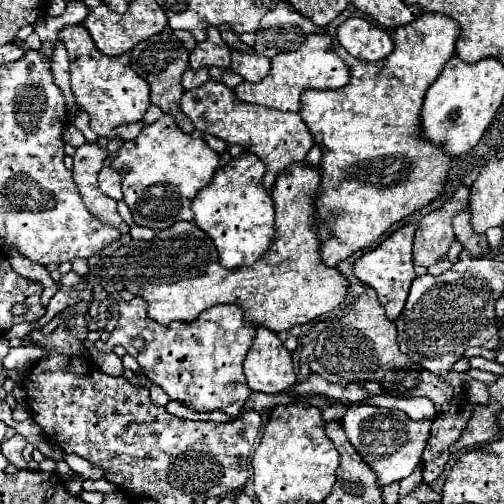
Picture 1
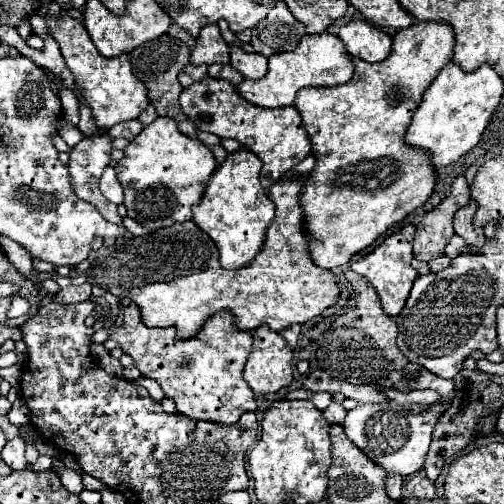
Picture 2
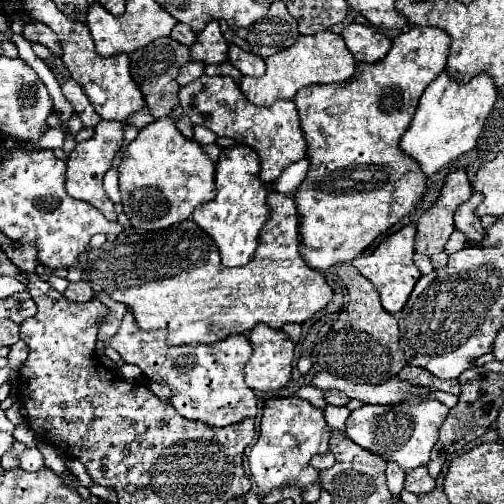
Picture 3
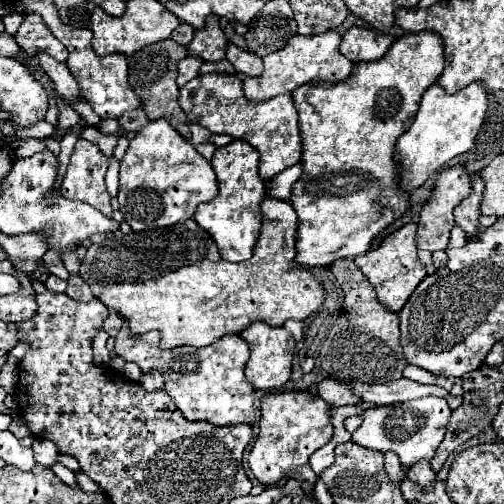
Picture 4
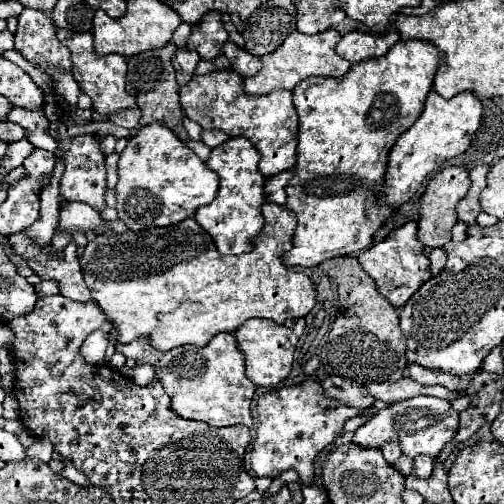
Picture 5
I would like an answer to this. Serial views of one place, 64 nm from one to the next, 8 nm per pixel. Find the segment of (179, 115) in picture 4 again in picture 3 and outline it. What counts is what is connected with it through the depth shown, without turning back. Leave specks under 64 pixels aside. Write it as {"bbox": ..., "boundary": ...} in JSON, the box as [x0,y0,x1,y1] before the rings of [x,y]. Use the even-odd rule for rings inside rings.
{"bbox":[130,38,192,138],"boundary":[[[160,38],[154,44],[150,44],[148,48],[130,54],[130,60],[132,60],[132,78],[140,86],[142,94],[144,94],[144,100],[146,100],[146,104],[150,108],[150,114],[154,118],[162,118],[162,116],[172,118],[176,128],[182,132],[182,136],[192,138],[192,122],[186,118],[184,110],[178,104],[178,90],[180,90],[180,86],[174,80],[178,68],[184,62],[190,60],[188,46],[182,46],[182,44],[174,42],[172,38]]]}

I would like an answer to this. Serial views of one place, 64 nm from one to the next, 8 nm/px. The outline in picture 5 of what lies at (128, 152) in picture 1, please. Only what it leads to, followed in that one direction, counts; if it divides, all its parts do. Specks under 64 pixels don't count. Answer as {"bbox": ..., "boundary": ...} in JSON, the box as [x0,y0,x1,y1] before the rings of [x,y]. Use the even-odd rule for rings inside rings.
{"bbox":[116,124,218,228],"boundary":[[[148,124],[140,128],[126,144],[118,162],[116,210],[118,218],[130,228],[172,226],[180,220],[192,218],[200,206],[214,200],[218,192],[218,176],[182,142],[174,132],[162,124]]]}

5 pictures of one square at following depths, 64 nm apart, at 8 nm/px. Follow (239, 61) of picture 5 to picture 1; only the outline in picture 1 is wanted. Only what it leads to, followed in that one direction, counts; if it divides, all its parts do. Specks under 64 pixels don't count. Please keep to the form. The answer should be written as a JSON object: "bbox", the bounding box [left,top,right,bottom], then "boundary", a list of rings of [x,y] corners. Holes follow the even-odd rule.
{"bbox":[232,50,270,82],"boundary":[[[232,50],[232,70],[238,72],[246,82],[260,82],[270,70],[270,60],[260,54]]]}

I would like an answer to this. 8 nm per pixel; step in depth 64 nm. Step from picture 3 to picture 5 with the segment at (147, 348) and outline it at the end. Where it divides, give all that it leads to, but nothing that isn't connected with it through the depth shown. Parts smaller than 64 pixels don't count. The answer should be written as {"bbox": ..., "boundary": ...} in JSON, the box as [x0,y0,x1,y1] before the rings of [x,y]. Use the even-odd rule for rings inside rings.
{"bbox":[116,332,256,428],"boundary":[[[228,332],[216,334],[204,348],[178,346],[170,352],[160,352],[144,338],[136,338],[130,344],[116,344],[116,350],[126,358],[134,358],[138,364],[154,366],[156,378],[170,396],[170,408],[186,420],[200,420],[212,426],[234,426],[244,424],[252,428],[250,404],[256,386],[244,374],[244,358],[236,348],[236,338]],[[200,356],[200,360],[198,360]]]}

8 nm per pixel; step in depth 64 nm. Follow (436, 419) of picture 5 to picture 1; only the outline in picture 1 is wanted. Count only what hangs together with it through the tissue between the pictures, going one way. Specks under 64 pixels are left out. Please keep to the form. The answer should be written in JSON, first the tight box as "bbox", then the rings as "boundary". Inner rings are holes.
{"bbox":[342,404,432,486],"boundary":[[[368,404],[348,408],[342,420],[348,440],[354,444],[358,454],[366,460],[366,464],[378,474],[378,484],[382,486],[388,486],[392,482],[410,476],[414,468],[422,462],[422,452],[430,436],[430,424],[432,420],[414,422],[400,410],[368,406]]]}

